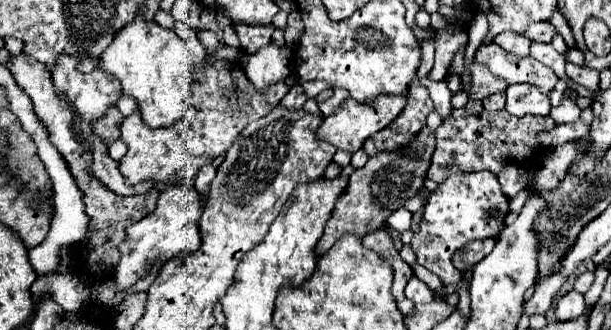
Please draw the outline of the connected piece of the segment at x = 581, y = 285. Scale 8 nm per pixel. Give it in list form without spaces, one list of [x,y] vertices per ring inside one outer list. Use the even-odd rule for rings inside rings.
[[[586,271],[586,273],[582,273],[582,275],[576,279],[574,289],[580,291],[580,293],[586,293],[586,291],[592,287],[592,283],[594,283],[594,273],[592,273],[592,271]]]

